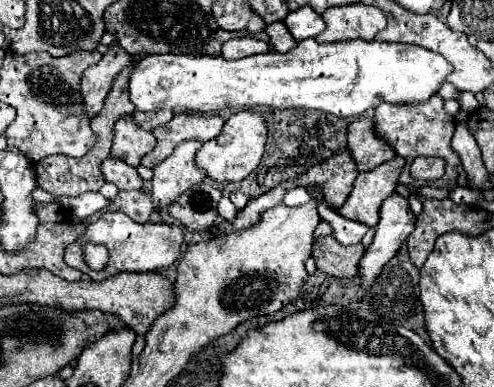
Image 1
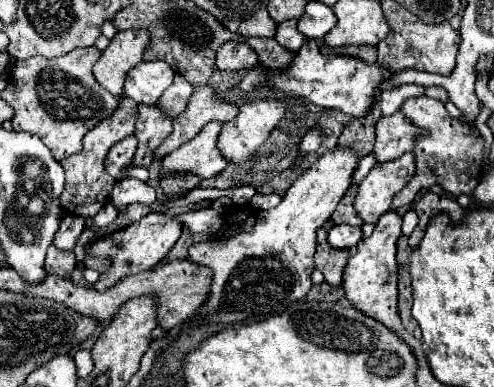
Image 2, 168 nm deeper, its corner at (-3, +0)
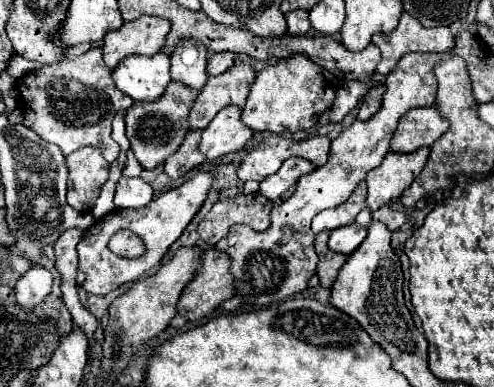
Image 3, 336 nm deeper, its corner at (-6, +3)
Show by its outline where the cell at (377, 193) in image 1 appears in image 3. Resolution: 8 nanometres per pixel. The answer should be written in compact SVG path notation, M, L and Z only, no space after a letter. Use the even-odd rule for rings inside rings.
M419 147L411 153L389 151L383 163L367 173L367 207L375 211L383 205L389 205L391 201L397 201L421 173L427 157L429 147Z

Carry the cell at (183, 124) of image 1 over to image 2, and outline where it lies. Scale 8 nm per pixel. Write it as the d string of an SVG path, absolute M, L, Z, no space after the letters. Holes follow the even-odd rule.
M200 86L190 96L186 110L172 120L172 134L154 150L154 160L162 160L174 152L184 142L192 140L208 122L226 124L238 114L238 108L232 102L226 102L214 94L214 88Z

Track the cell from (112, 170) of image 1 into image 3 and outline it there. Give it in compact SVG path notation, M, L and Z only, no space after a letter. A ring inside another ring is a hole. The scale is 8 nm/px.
M99 47L89 49L71 61L45 65L43 69L19 79L15 87L25 101L23 125L43 137L43 141L55 143L63 155L71 155L81 147L93 145L101 149L109 163L119 157L121 149L111 137L111 121L117 111L129 109L133 101L111 85L111 71L107 69Z

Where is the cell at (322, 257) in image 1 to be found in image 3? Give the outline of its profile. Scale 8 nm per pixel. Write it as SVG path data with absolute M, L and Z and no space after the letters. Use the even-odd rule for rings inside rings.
M323 231L315 237L315 251L319 255L319 263L317 263L317 277L319 277L319 285L329 289L341 269L341 265L345 263L347 257L339 257L339 253L331 253L331 249L327 249L327 239L329 233Z

